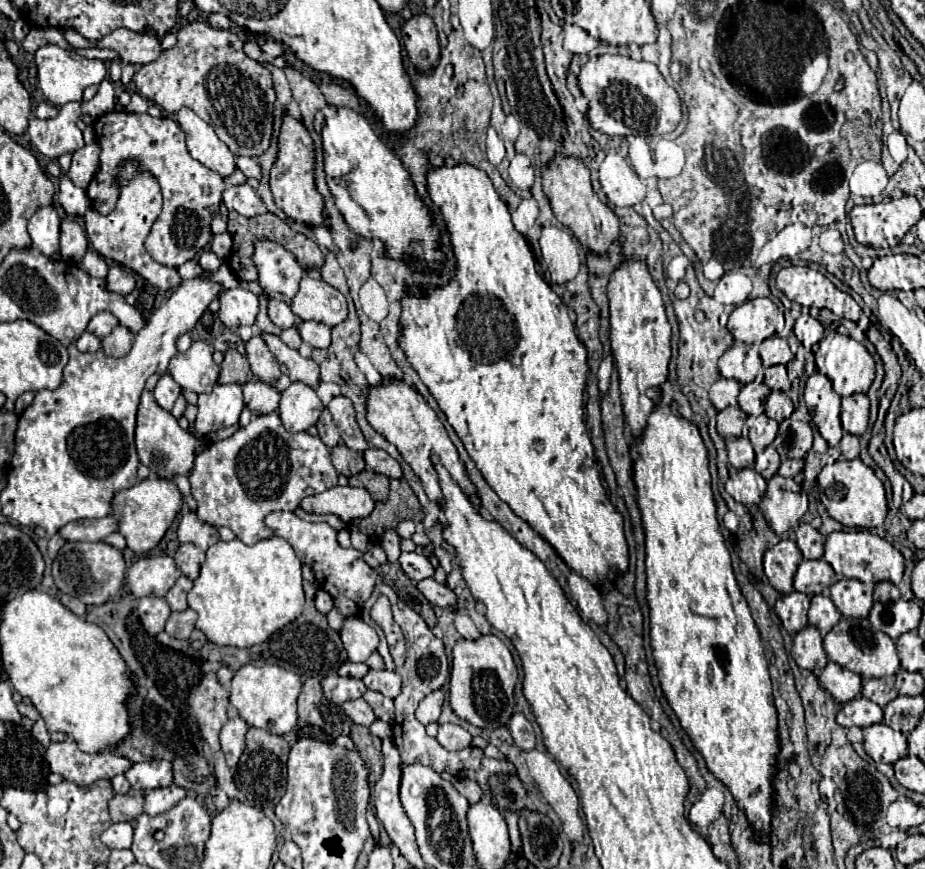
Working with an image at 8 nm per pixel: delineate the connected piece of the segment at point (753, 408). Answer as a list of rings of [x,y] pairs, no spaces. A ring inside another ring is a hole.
[[[764,382],[744,384],[738,396],[738,404],[748,416],[760,416],[764,412],[764,400],[768,398],[768,392],[770,388]]]

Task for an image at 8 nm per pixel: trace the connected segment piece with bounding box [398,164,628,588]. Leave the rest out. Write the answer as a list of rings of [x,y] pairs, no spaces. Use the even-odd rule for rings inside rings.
[[[454,164],[454,166],[438,166],[428,172],[426,180],[426,190],[432,202],[440,208],[440,216],[444,218],[444,224],[450,232],[450,244],[454,252],[454,272],[452,278],[446,286],[426,286],[420,294],[412,294],[410,290],[404,292],[400,304],[402,304],[402,314],[400,314],[400,336],[398,344],[404,350],[408,362],[412,368],[418,372],[420,380],[428,386],[430,394],[436,398],[440,410],[446,414],[450,426],[456,430],[458,438],[462,440],[464,448],[468,450],[470,458],[476,462],[476,468],[484,474],[486,482],[494,488],[494,492],[522,518],[526,520],[546,542],[554,546],[554,550],[562,556],[562,560],[580,576],[588,578],[594,586],[602,588],[606,586],[614,574],[626,572],[628,568],[628,546],[624,538],[624,524],[622,516],[618,510],[610,504],[606,490],[602,486],[602,478],[598,472],[598,464],[594,458],[594,448],[584,424],[584,386],[586,386],[586,374],[588,374],[588,364],[586,364],[586,348],[584,344],[576,338],[574,324],[568,316],[568,306],[562,302],[562,298],[540,278],[536,272],[536,262],[534,256],[528,248],[526,238],[514,228],[510,220],[508,206],[502,202],[498,192],[492,188],[492,182],[488,180],[486,172],[480,172],[480,168],[472,168],[472,164]]]

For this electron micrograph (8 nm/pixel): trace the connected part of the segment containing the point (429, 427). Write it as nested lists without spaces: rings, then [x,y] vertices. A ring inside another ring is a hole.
[[[384,380],[380,386],[370,388],[370,392],[368,392],[368,422],[378,434],[382,434],[390,444],[394,444],[398,448],[402,458],[412,466],[414,474],[422,480],[426,496],[432,502],[442,504],[442,500],[444,500],[440,484],[438,484],[438,474],[436,474],[434,462],[432,462],[432,456],[438,456],[442,466],[450,472],[452,480],[462,488],[462,492],[468,496],[468,500],[472,500],[472,504],[476,508],[480,508],[480,498],[478,498],[476,486],[470,482],[466,466],[458,458],[456,446],[448,438],[446,428],[438,420],[436,412],[426,404],[426,400],[420,394],[416,394],[406,382]]]

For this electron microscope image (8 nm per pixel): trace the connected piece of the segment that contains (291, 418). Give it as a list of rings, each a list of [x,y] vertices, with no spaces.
[[[292,382],[280,400],[280,418],[288,432],[304,432],[314,426],[324,410],[316,390],[304,382]]]

